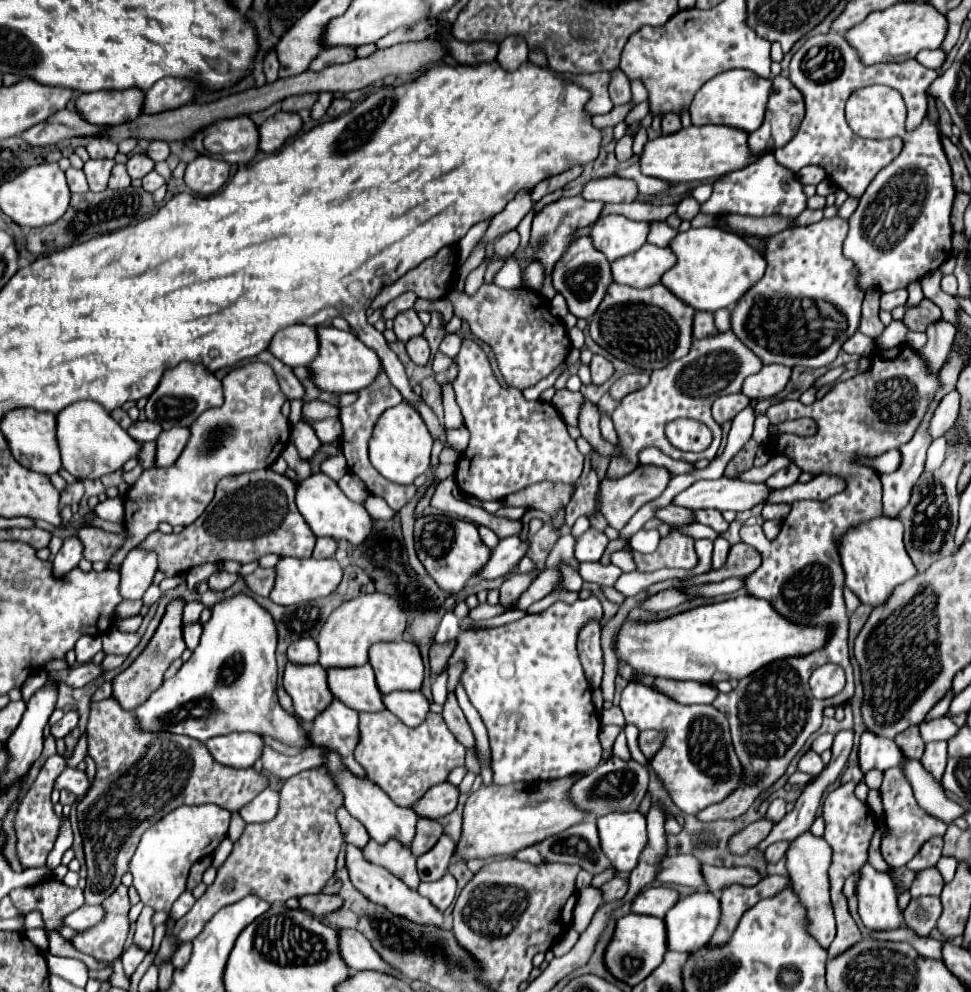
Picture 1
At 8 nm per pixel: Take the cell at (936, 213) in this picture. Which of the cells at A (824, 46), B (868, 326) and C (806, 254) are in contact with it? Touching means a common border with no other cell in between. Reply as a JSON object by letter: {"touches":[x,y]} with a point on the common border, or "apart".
{"A":{"touches":[883,166]},"B":{"touches":[873,288]},"C":{"touches":[850,259]}}

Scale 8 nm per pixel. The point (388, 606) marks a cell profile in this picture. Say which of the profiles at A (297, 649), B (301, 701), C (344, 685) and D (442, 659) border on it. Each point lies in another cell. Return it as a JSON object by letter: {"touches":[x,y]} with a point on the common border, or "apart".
{"A":{"touches":[318,649]},"B":{"touches":[321,666]},"C":{"touches":[346,667]},"D":"apart"}

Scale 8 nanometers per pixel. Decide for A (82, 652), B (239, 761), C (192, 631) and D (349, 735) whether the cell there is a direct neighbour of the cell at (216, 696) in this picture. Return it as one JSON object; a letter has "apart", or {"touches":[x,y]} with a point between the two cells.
{"A":"apart","B":{"touches":[233,732]},"C":{"touches":[203,630]},"D":{"touches":[309,734]}}

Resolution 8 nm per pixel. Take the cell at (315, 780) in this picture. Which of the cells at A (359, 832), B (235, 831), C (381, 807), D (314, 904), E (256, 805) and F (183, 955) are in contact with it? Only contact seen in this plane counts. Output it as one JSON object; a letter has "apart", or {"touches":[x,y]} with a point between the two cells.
{"A":{"touches":[338,824]},"B":{"touches":[241,834]},"C":{"touches":[335,783]},"D":{"touches":[310,894]},"E":{"touches":[273,818]},"F":{"touches":[178,947]}}

